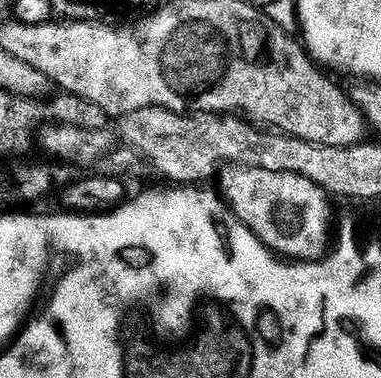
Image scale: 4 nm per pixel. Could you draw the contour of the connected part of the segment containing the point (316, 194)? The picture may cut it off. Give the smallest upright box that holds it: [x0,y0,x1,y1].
[220,170,329,261]

